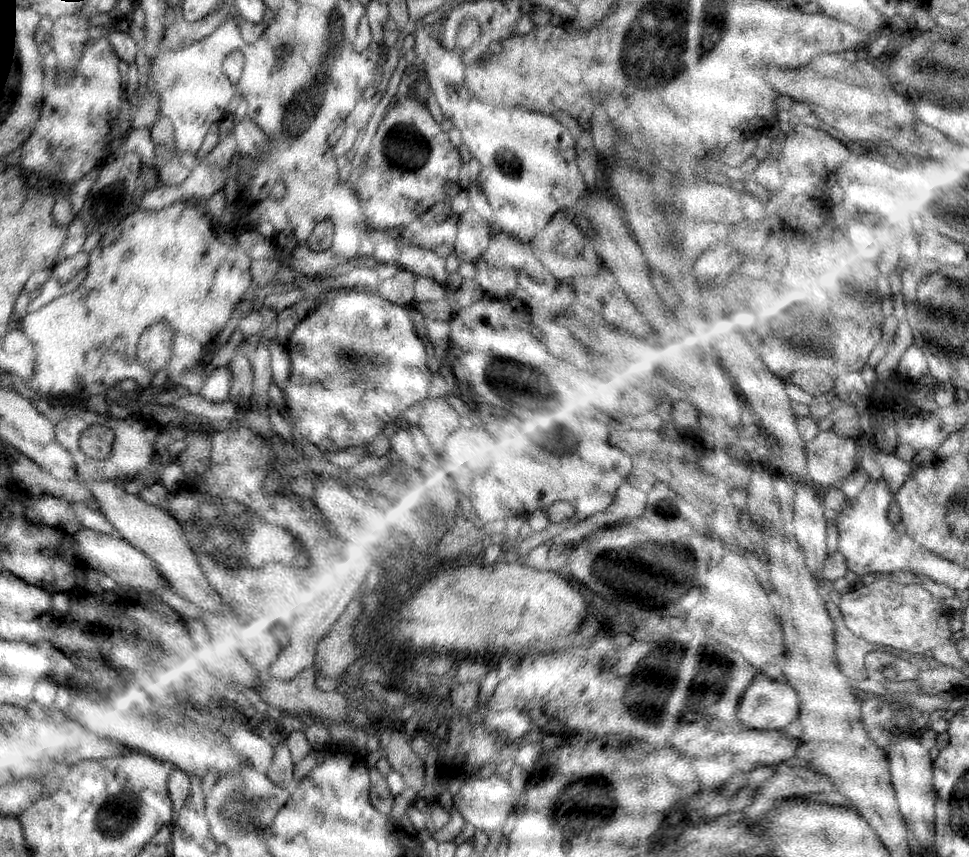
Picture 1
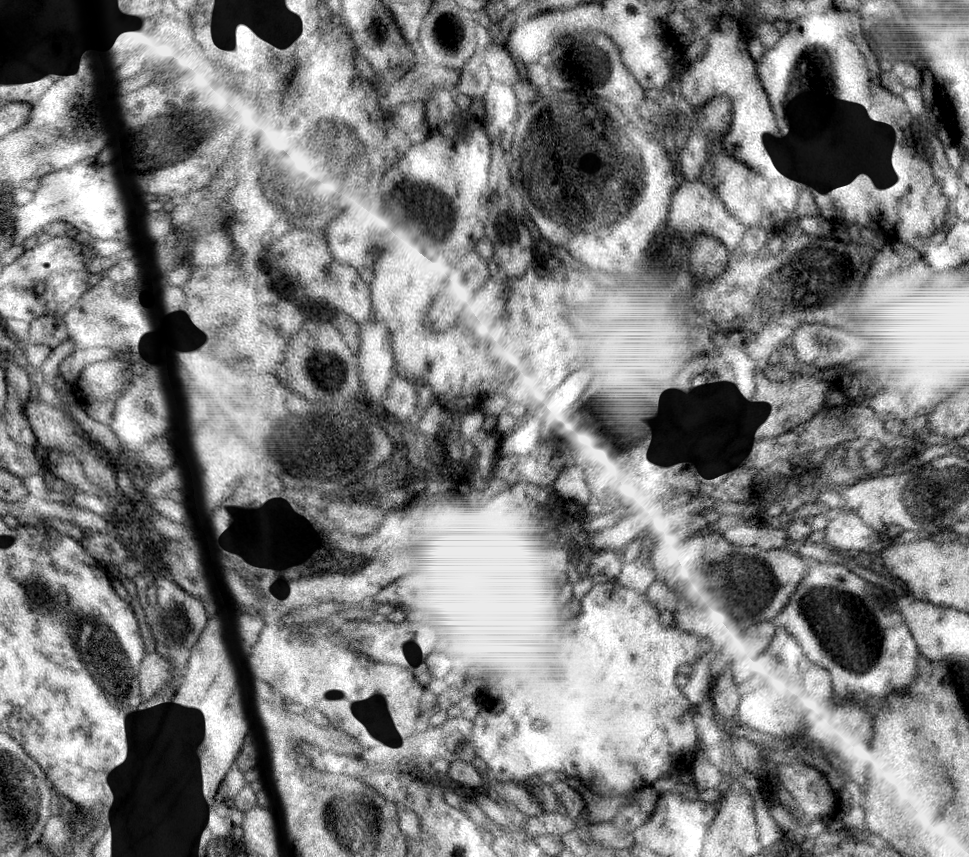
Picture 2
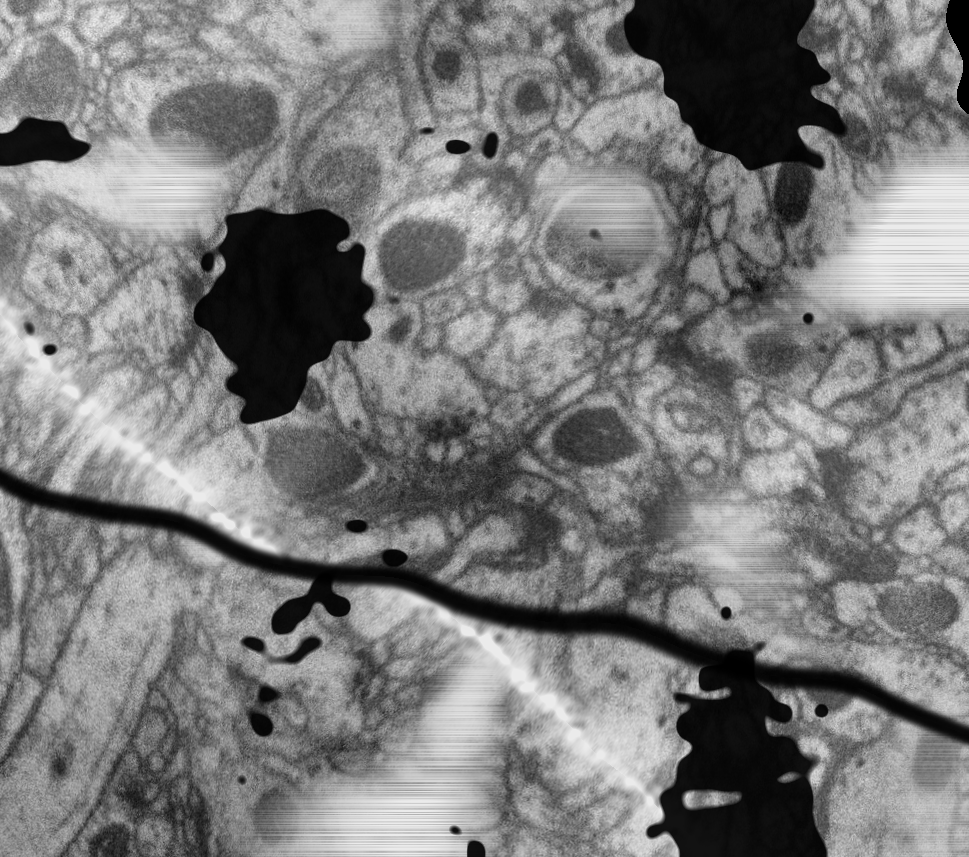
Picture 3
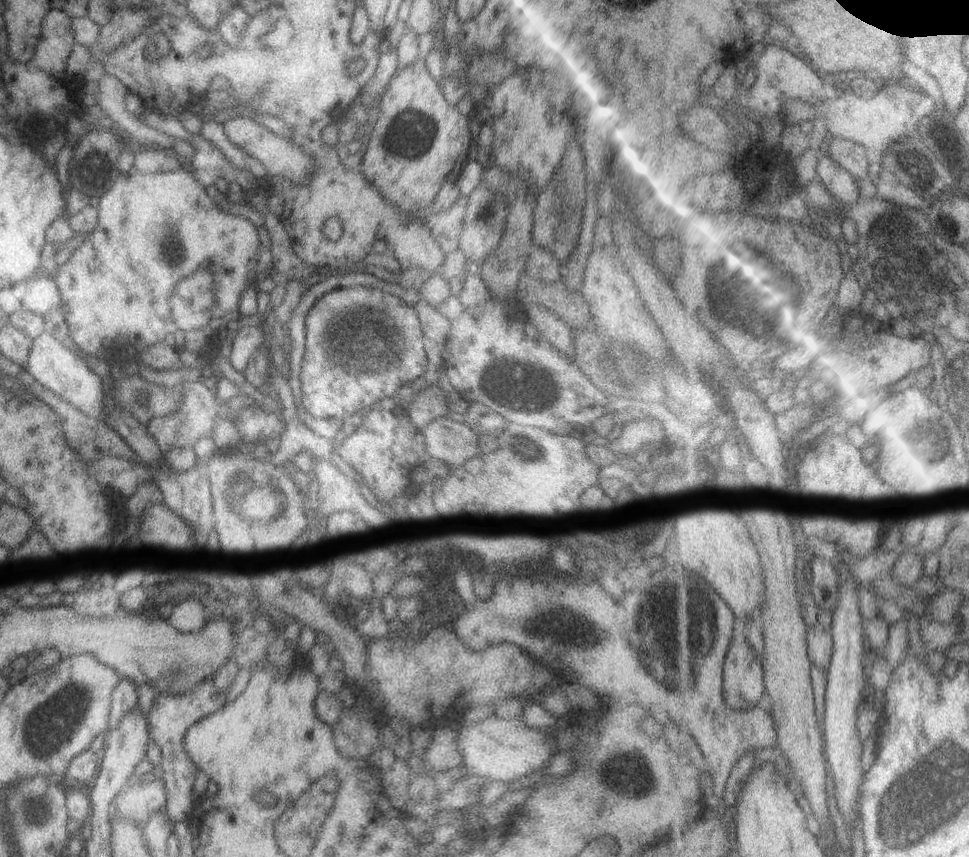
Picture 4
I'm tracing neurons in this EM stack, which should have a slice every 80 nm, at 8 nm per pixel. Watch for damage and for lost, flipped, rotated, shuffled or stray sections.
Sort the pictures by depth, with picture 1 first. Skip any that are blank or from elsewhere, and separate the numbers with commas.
1, 4, 3, 2

